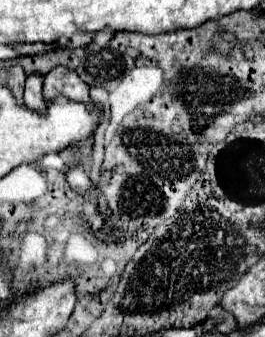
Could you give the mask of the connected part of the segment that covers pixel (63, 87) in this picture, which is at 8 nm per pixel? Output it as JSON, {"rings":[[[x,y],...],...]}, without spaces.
{"rings":[[[56,67],[44,77],[44,101],[50,103],[60,95],[66,99],[84,103],[88,111],[94,109],[90,93],[88,93],[88,85],[84,85],[84,81],[74,71],[64,67]]]}

